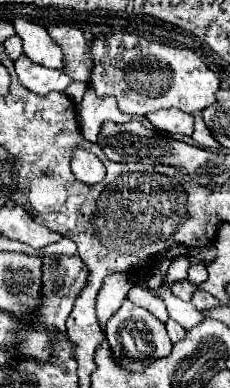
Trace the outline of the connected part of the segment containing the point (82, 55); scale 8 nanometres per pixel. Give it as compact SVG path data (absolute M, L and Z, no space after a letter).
M57 25L47 29L51 39L61 45L65 51L65 67L63 71L73 81L89 81L89 73L93 69L93 59L89 57L89 45L91 41L83 35L81 29L69 27L69 25Z

